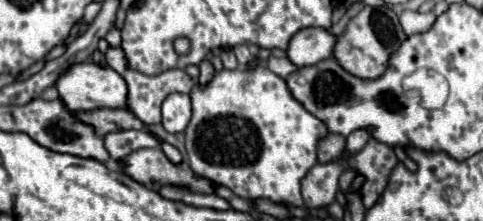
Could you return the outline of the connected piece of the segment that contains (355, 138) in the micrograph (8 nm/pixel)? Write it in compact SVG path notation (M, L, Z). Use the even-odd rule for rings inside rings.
M354 131L346 139L348 139L348 147L346 147L348 153L356 153L356 151L360 151L360 147L364 147L364 143L370 139L370 135L368 135L368 131Z

